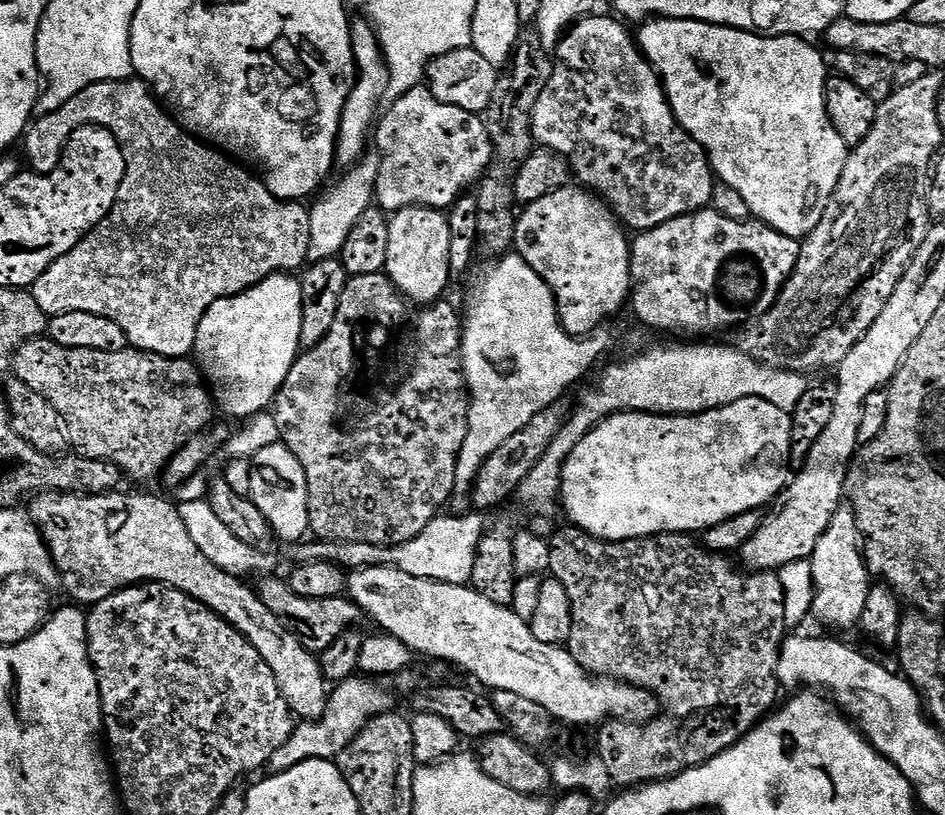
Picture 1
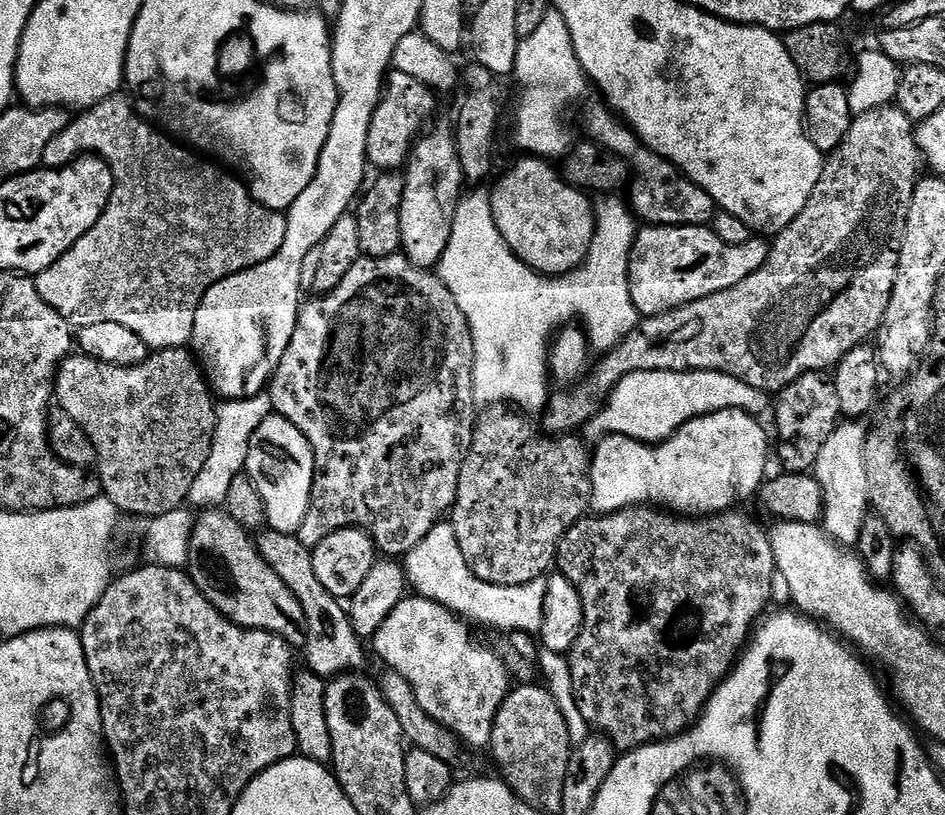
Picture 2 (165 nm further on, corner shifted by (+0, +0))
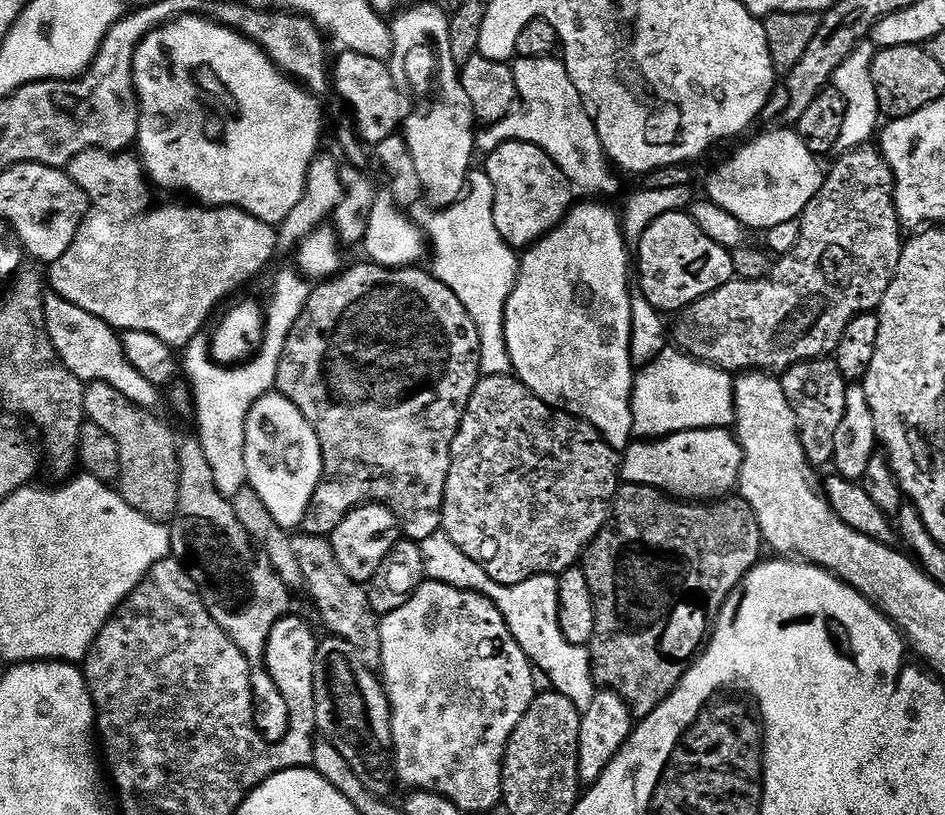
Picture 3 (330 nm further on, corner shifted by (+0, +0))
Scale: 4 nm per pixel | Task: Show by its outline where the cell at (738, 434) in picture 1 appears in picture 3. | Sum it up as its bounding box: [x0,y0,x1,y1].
[622,428,743,502]

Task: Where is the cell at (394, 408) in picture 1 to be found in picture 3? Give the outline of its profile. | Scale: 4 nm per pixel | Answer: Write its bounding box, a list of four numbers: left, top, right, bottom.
[275,262,480,542]

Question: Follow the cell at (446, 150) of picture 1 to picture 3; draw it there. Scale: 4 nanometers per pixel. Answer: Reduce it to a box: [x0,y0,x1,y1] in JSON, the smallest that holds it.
[334,50,406,146]

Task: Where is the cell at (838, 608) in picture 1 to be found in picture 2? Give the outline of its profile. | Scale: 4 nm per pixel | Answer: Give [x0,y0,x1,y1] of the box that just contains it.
[814,419,870,546]

